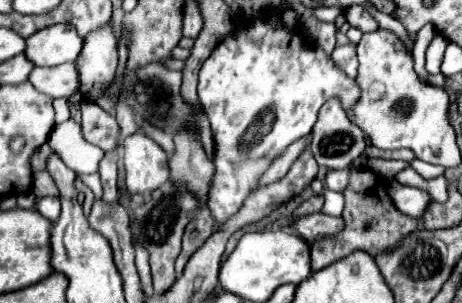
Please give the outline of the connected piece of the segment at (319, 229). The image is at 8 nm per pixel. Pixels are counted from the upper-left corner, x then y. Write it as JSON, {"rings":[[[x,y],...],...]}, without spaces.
{"rings":[[[316,213],[316,215],[306,215],[298,221],[294,221],[292,225],[306,241],[312,243],[320,235],[340,233],[344,229],[344,219],[342,217],[330,217],[330,215],[324,215],[324,213]]]}

